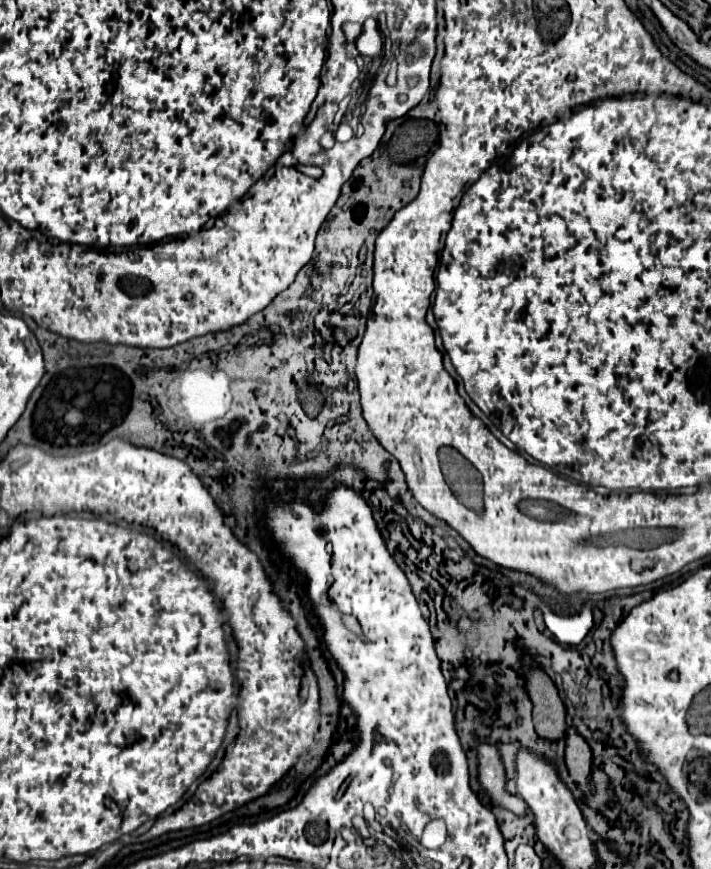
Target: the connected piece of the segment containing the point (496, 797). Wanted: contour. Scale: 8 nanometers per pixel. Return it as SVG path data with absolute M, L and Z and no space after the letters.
M477 744L477 762L479 762L479 784L487 792L487 796L499 804L501 808L509 810L515 816L525 816L527 804L523 798L507 792L507 776L501 760L501 752L493 744Z

